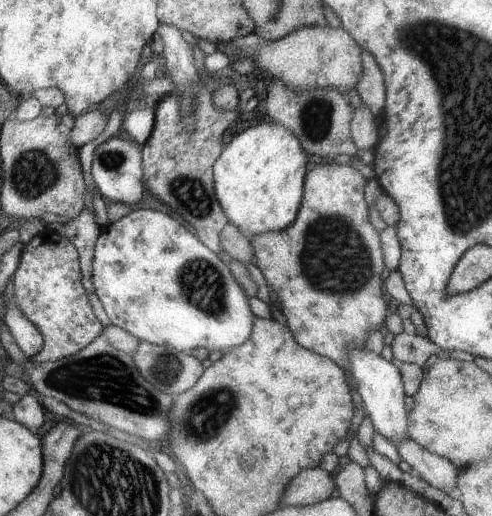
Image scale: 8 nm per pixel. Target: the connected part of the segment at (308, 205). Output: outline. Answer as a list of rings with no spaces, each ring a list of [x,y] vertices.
[[[317,164],[306,174],[303,200],[296,219],[280,231],[267,231],[249,236],[256,265],[269,287],[278,295],[279,309],[286,316],[294,339],[303,347],[330,358],[345,371],[350,387],[356,388],[350,373],[349,350],[365,347],[370,331],[385,323],[387,301],[382,292],[381,274],[386,267],[379,232],[369,220],[369,205],[365,200],[368,177],[354,166]]]

